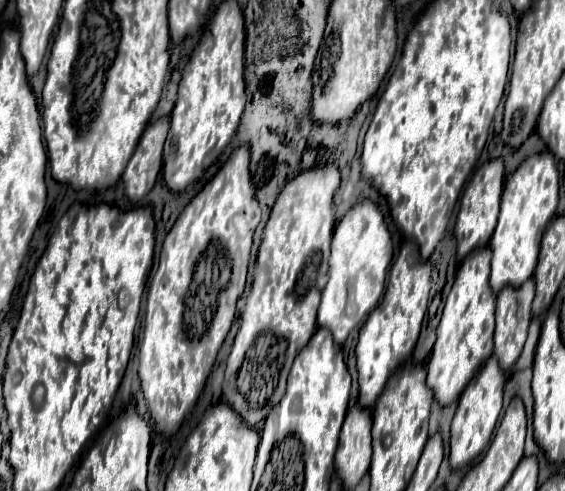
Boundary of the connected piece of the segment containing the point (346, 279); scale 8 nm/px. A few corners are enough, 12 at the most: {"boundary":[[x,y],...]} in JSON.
{"boundary":[[371,200],[337,224],[317,324],[343,344],[377,306],[391,238]]}

